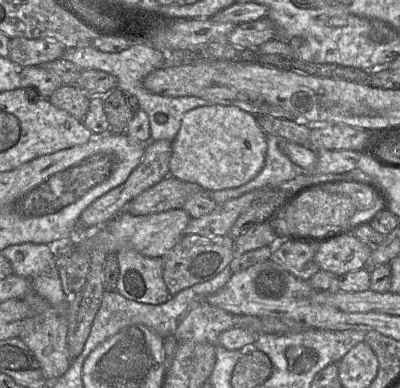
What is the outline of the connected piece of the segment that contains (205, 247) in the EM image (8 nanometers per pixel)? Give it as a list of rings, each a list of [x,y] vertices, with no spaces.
[[[230,235],[217,237],[183,236],[162,258],[163,280],[169,293],[175,295],[183,289],[208,281],[229,267],[234,258],[234,242],[235,240]]]

